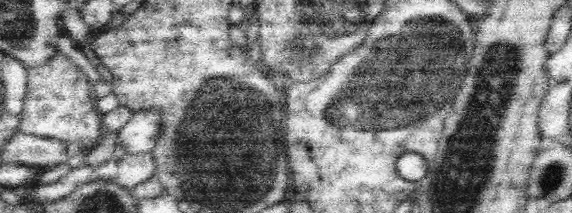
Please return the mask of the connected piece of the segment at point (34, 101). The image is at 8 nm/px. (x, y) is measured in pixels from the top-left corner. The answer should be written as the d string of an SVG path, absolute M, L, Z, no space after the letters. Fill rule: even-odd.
M56 50L40 67L26 68L28 78L26 97L20 116L19 131L56 141L74 142L83 152L91 150L104 132L101 116L96 111L94 87L78 66Z

